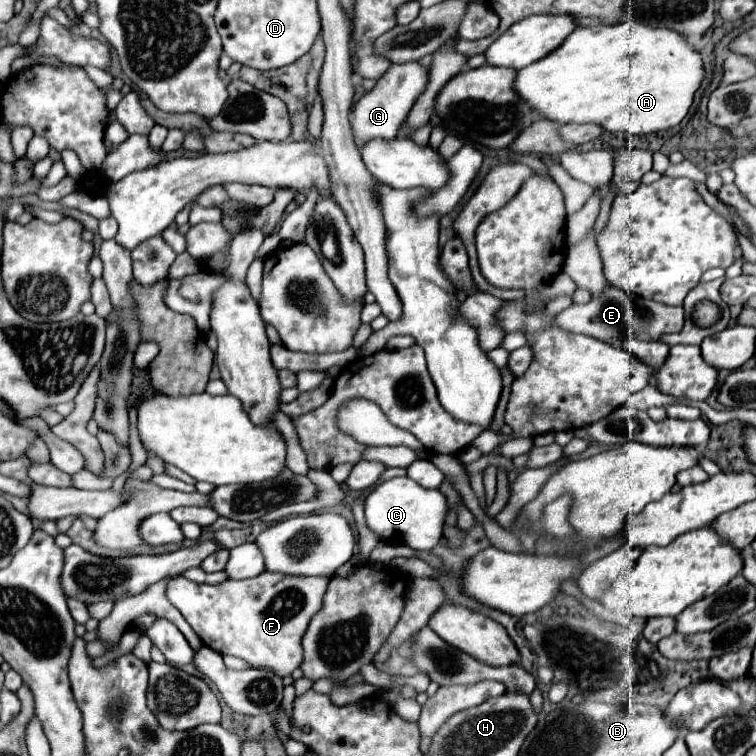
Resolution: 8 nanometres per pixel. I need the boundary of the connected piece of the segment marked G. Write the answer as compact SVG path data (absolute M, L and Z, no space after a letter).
M403 63L403 65L391 65L389 71L377 81L377 87L369 93L365 93L351 113L351 127L355 133L355 143L361 147L369 139L383 137L383 139L395 139L399 125L407 119L413 103L423 93L423 87L427 85L427 67L421 67L419 63Z

